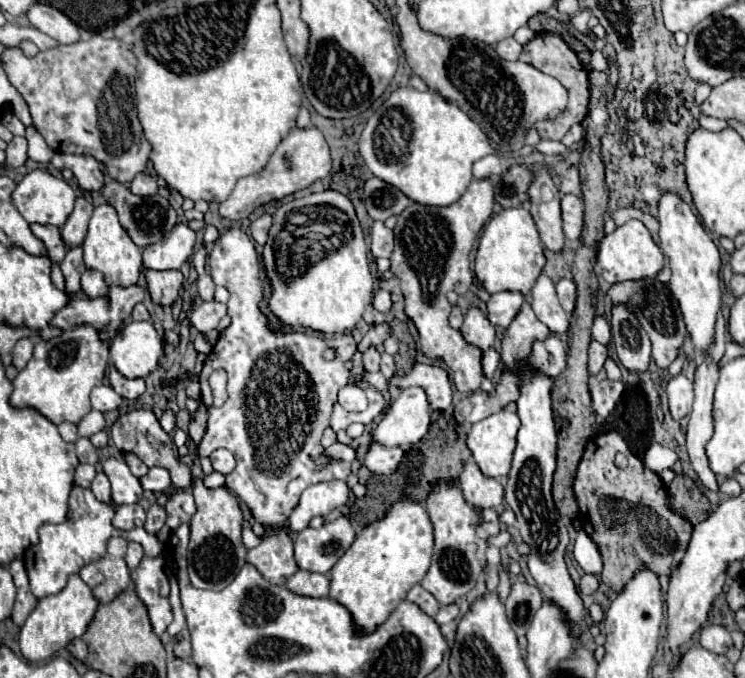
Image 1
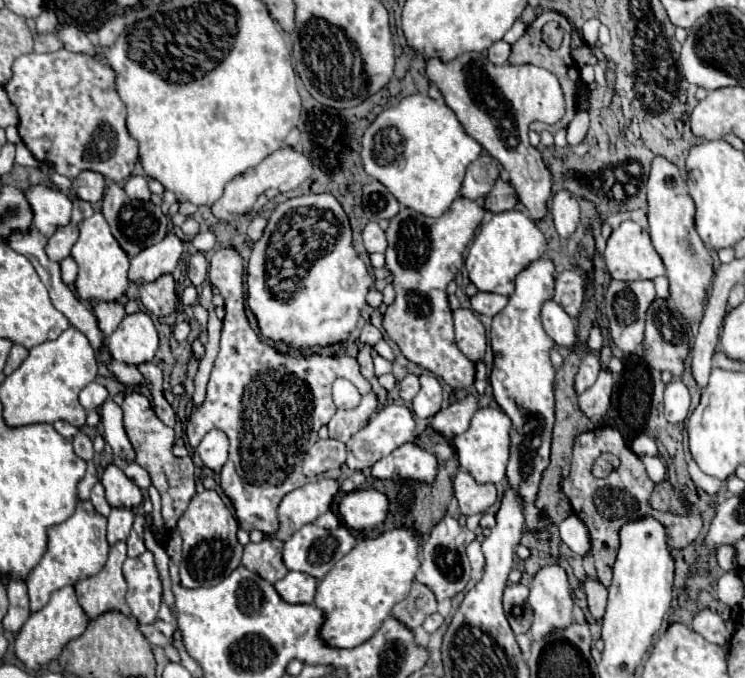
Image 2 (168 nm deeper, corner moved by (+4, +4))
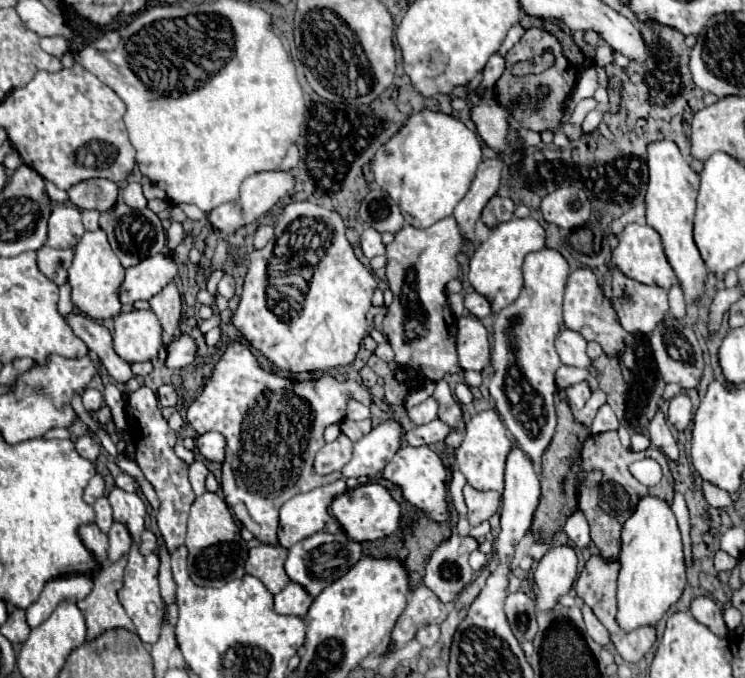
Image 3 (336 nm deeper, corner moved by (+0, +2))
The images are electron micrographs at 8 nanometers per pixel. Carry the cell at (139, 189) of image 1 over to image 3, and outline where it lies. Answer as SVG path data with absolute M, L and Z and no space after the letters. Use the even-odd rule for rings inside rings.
M127 183L123 189L123 201L131 207L131 209L143 209L147 207L147 199L143 197L141 185L139 183Z

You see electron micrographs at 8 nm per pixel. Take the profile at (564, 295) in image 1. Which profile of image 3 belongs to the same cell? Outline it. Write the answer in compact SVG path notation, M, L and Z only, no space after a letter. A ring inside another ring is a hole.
M587 267L575 269L569 275L565 287L565 299L563 299L563 321L567 329L581 333L587 341L597 341L607 355L619 355L625 349L625 341L629 333L621 327L611 301L603 295L603 289L597 283L595 273Z

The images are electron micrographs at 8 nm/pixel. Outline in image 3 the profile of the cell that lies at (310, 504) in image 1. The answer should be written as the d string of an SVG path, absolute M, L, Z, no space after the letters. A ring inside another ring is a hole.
M345 479L295 495L279 511L279 545L291 547L301 539L323 531L331 521L329 505L345 491Z

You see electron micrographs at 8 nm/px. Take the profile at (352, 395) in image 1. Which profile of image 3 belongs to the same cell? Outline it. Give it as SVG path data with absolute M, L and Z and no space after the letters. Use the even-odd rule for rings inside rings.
M349 401L349 407L347 407L347 419L351 421L363 421L363 419L369 419L369 407L357 403L357 401Z

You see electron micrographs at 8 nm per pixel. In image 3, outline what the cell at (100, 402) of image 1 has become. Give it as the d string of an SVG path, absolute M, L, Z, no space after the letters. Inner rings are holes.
M85 389L83 391L83 405L89 413L99 411L99 407L103 405L103 395L97 389Z

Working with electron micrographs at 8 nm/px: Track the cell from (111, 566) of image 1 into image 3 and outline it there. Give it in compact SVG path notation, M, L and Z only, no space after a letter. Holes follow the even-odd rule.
M125 557L115 563L105 563L93 581L93 591L87 595L87 599L77 603L87 621L87 641L93 641L101 633L117 627L135 631L135 625L131 625L131 619L127 613L123 613L117 599L117 591L123 587L125 565Z

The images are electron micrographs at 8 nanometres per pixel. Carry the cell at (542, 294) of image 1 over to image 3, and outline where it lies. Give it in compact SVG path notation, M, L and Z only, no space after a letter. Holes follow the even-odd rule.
M563 327L555 345L557 345L557 353L563 365L573 365L579 369L587 369L591 365L591 359L585 353L587 341L579 333Z

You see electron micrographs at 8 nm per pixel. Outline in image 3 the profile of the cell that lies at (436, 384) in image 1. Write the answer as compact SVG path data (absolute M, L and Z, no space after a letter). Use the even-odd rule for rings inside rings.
M429 397L427 401L407 409L407 415L415 425L425 425L425 423L437 419L437 401L433 397Z

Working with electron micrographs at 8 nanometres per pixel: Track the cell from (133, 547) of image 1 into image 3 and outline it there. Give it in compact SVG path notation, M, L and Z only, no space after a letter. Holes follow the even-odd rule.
M145 529L145 531L143 531L143 535L141 535L139 551L141 551L143 555L151 555L151 553L155 553L155 549L157 549L157 537L155 537L155 533L153 533L153 531Z

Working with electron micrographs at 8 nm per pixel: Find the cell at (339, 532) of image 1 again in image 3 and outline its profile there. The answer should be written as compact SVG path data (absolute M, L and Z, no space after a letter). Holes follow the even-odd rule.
M319 531L295 543L289 549L289 557L285 561L285 573L293 583L301 585L311 597L317 597L325 587L343 577L361 559L361 555L363 555L361 545L357 541L351 541L343 531L335 535L331 535L329 531Z

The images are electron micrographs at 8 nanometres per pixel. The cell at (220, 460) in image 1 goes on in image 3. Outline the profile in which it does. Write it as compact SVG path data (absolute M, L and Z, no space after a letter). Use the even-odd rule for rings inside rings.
M203 433L197 437L197 447L201 455L205 455L209 461L223 463L225 457L225 441L221 433Z

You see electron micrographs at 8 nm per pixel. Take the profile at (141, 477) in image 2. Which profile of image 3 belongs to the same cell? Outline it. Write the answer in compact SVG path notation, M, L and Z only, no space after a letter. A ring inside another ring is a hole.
M127 473L117 475L117 477L115 477L115 485L117 485L119 489L123 489L123 491L129 491L129 493L133 493L133 491L139 489L139 485L135 483L135 479L133 479L131 475L127 475Z

